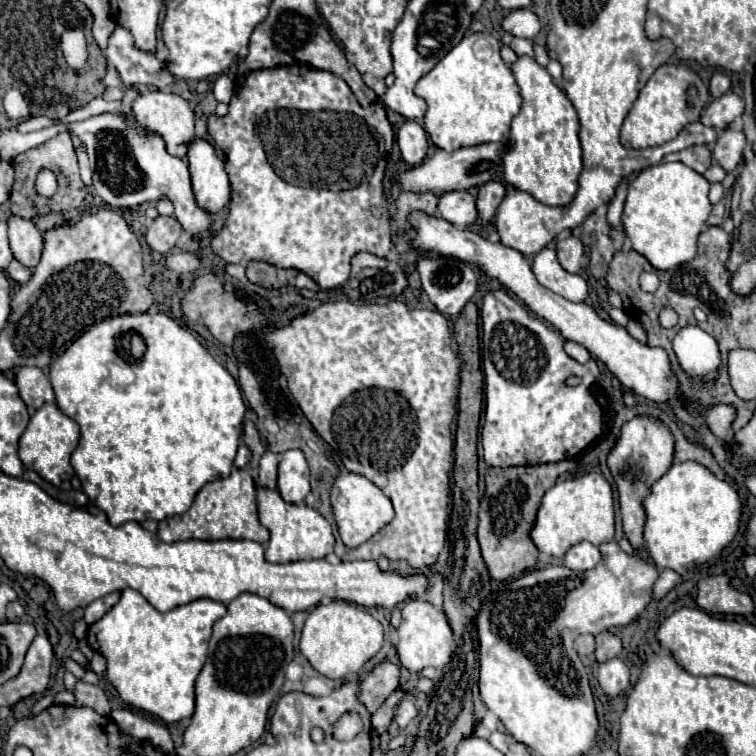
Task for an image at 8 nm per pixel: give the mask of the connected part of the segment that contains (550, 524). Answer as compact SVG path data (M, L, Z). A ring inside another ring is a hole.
M588 473L582 477L566 479L548 489L542 497L540 509L536 513L530 539L538 551L562 559L566 551L580 543L590 541L594 545L612 541L614 537L614 497L610 483L600 473Z

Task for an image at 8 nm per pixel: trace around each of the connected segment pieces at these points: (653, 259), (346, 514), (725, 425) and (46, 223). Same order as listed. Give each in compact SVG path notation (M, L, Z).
M664 163L664 165L652 165L642 169L628 187L628 197L624 203L622 213L622 225L626 237L632 241L632 249L644 255L654 269L674 269L682 263L688 263L696 257L696 239L712 211L712 205L708 201L708 189L710 183L690 167L684 167L684 163Z
M354 473L340 475L332 485L330 499L332 499L332 511L338 525L338 533L348 549L360 547L364 541L374 537L382 527L386 527L394 519L394 509L390 499L372 481L364 479L362 475L354 475Z
M718 405L718 407L712 407L708 409L706 415L702 415L702 419L706 421L706 425L714 431L714 435L722 441L728 441L728 435L730 435L730 423L734 419L734 407L730 405Z
M48 211L48 213L44 213L44 215L36 215L36 217L32 217L30 219L34 225L41 231L45 232L50 230L56 225L72 225L74 221L72 219L66 219L64 217L64 211Z

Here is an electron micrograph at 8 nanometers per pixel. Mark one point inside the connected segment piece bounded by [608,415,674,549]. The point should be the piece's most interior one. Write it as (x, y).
(644, 451)

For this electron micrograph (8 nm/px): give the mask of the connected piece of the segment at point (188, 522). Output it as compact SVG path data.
M234 469L230 477L206 483L186 513L158 523L158 537L164 543L186 539L252 539L256 543L266 543L270 533L258 521L256 483L252 475L246 469Z

